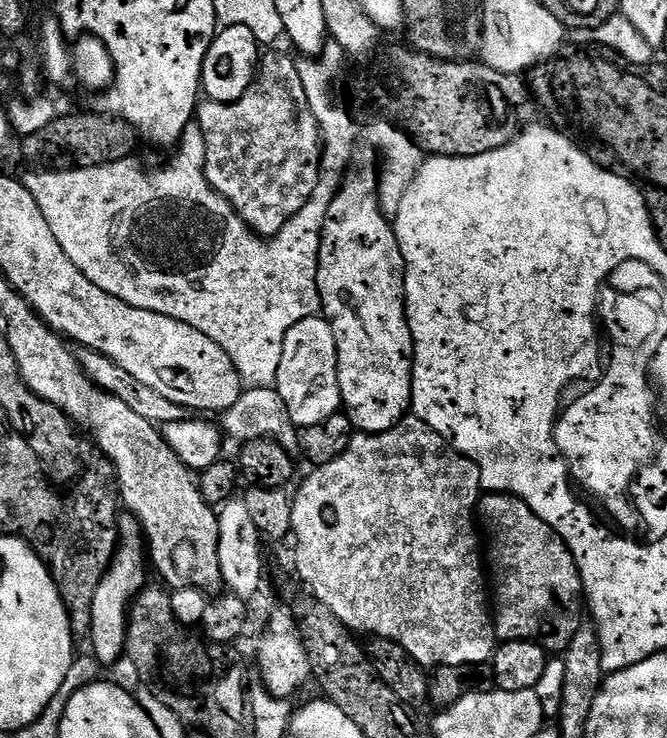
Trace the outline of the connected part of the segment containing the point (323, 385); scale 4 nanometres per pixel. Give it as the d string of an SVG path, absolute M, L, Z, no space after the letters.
M317 314L290 326L282 346L282 366L278 366L276 393L286 402L290 418L297 429L326 422L335 412L341 411L340 387L338 386L338 346L334 330L323 315Z

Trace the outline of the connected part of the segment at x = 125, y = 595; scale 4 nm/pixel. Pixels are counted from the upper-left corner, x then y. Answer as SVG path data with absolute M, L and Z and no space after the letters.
M124 514L118 520L118 547L112 558L108 572L98 586L98 594L94 594L92 607L92 640L91 655L96 657L102 666L111 666L119 662L126 652L128 634L128 614L133 600L144 591L144 564L146 568L146 541L142 535L140 523L131 514Z

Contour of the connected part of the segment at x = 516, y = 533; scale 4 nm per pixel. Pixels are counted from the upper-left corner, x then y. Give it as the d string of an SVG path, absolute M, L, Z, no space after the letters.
M488 492L481 495L478 520L482 525L482 536L486 541L486 560L494 581L497 641L533 640L535 644L541 644L549 654L562 654L570 646L570 642L574 642L574 634L578 634L586 620L584 583L566 542L545 520L538 518L534 510L530 510L525 500L510 496L506 492Z

